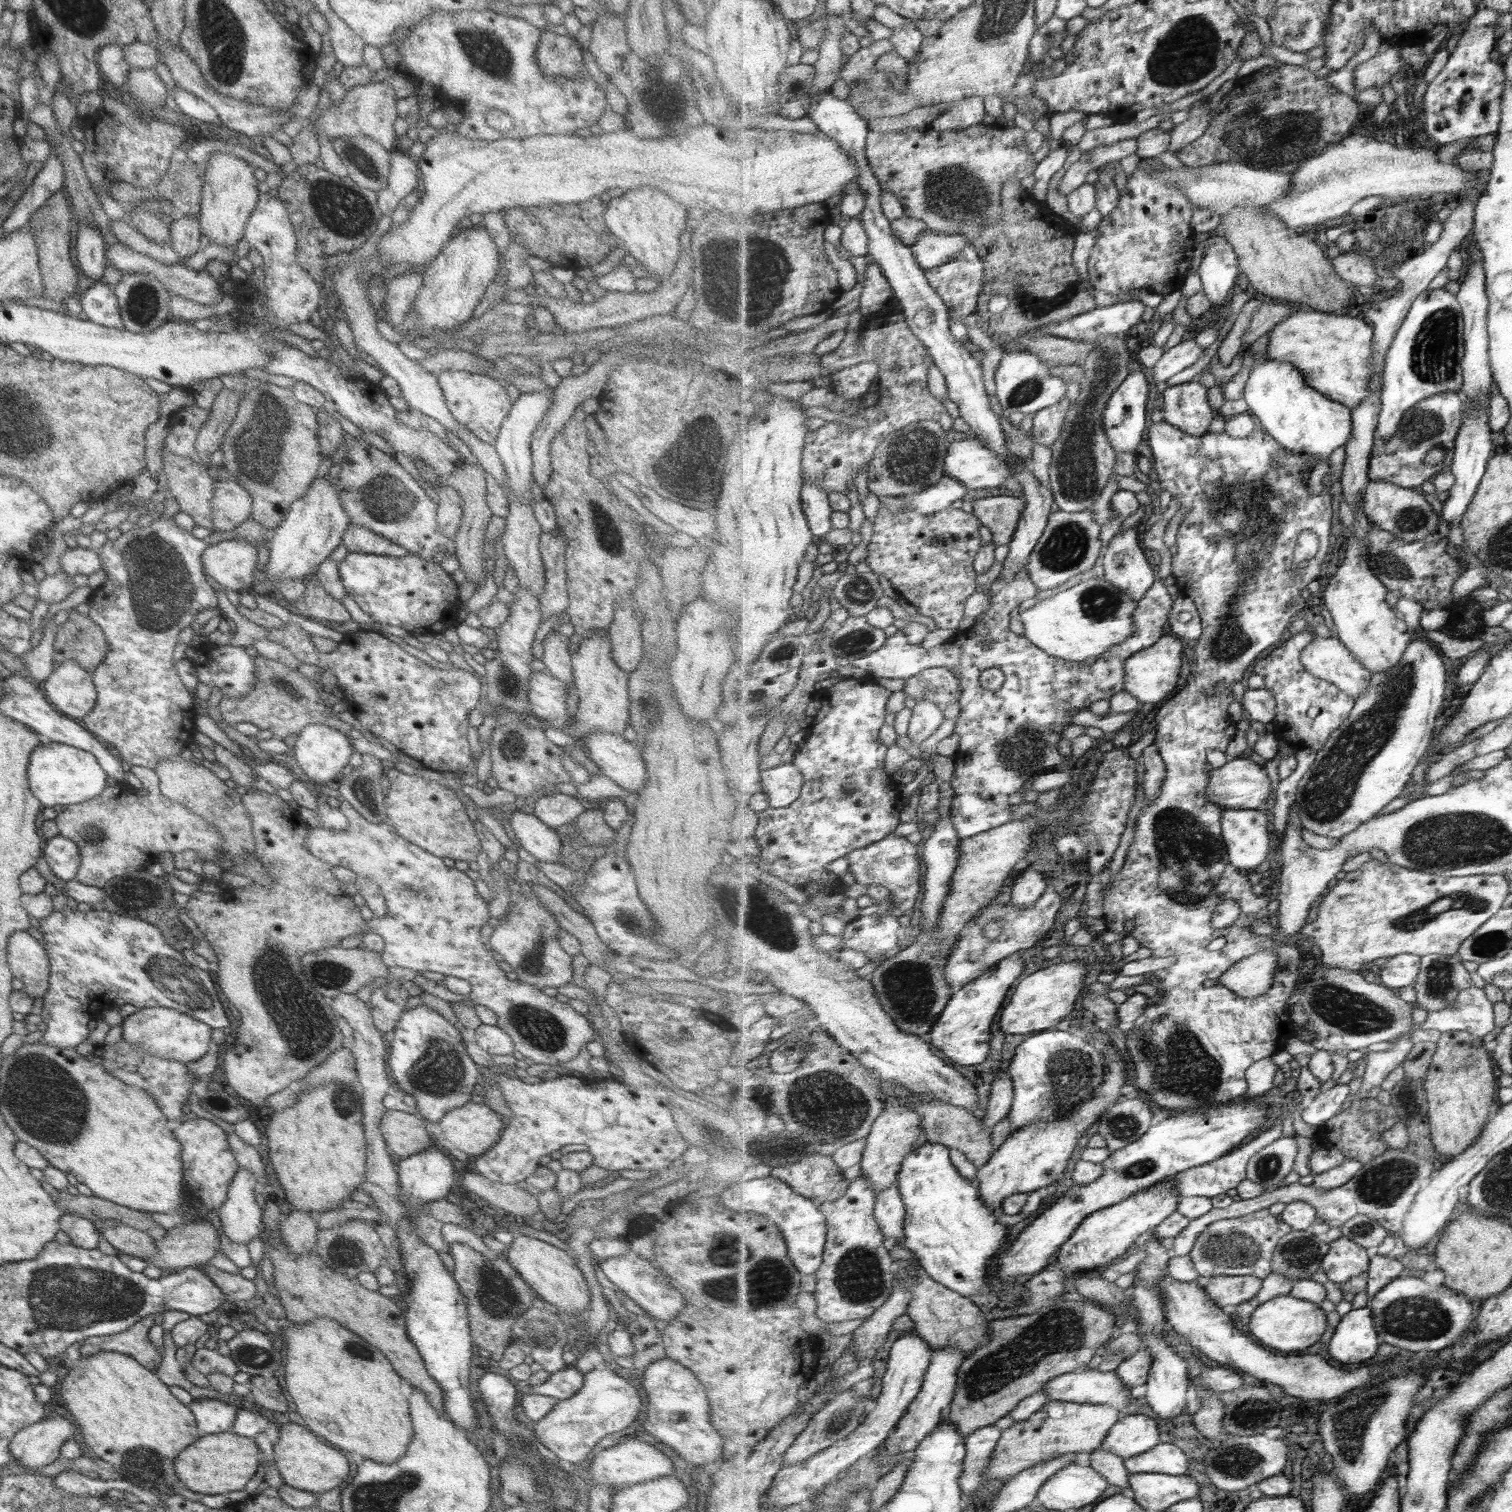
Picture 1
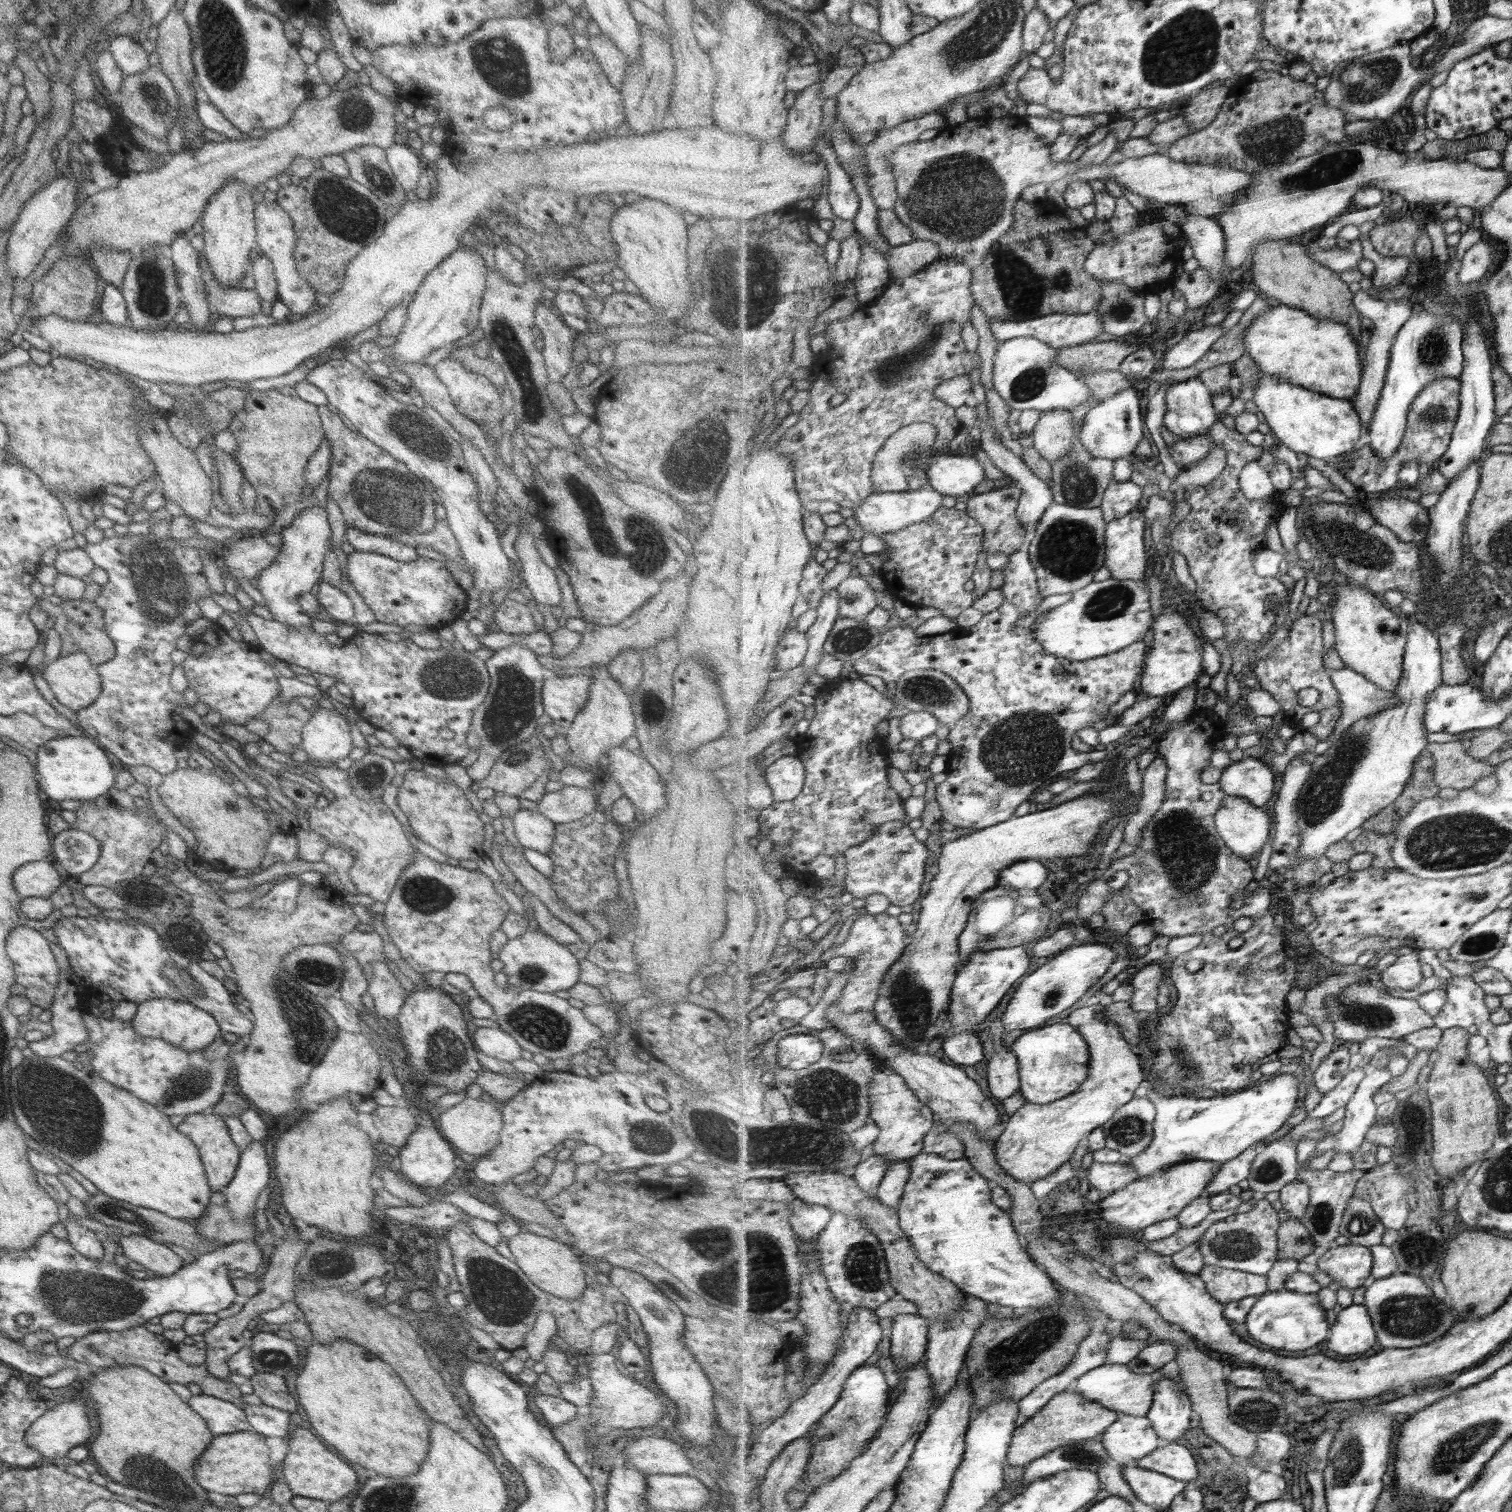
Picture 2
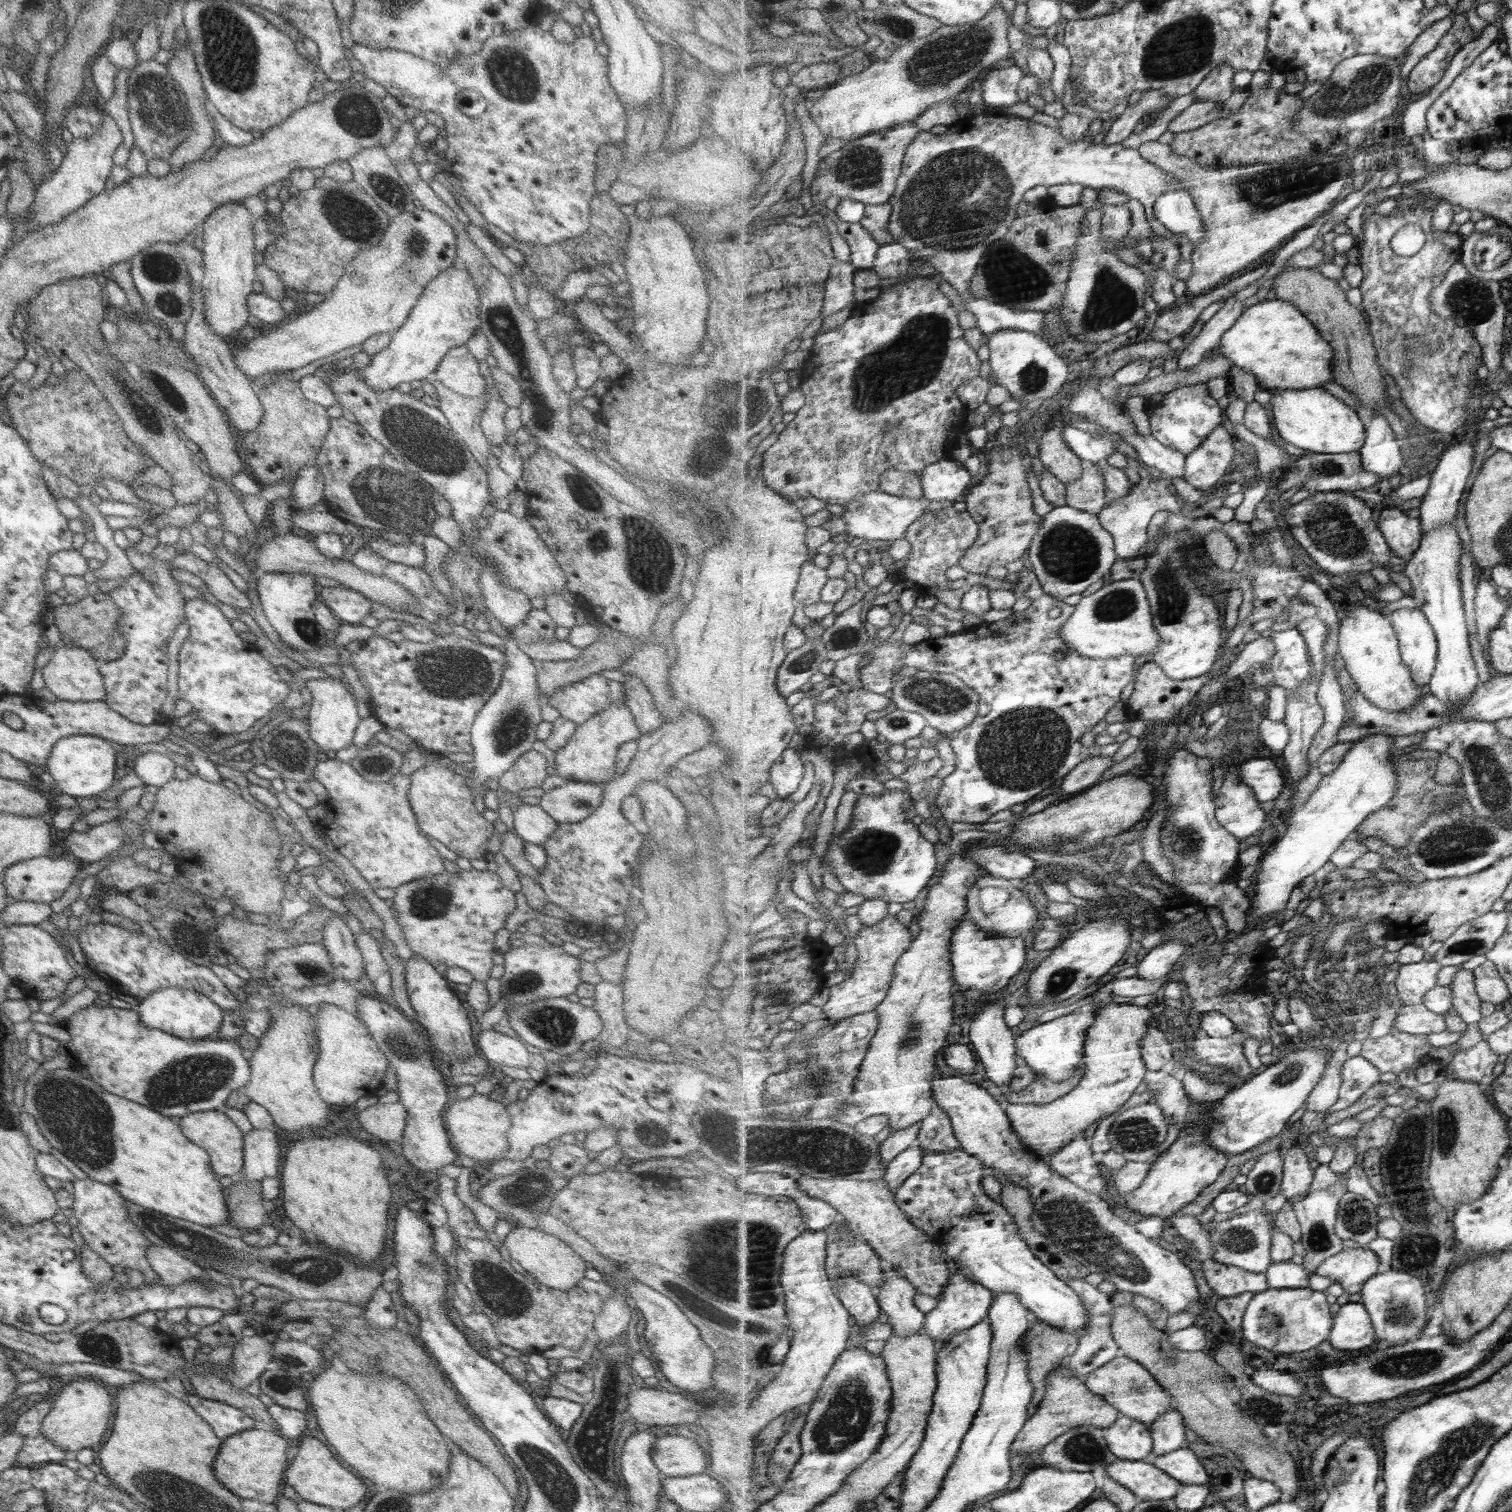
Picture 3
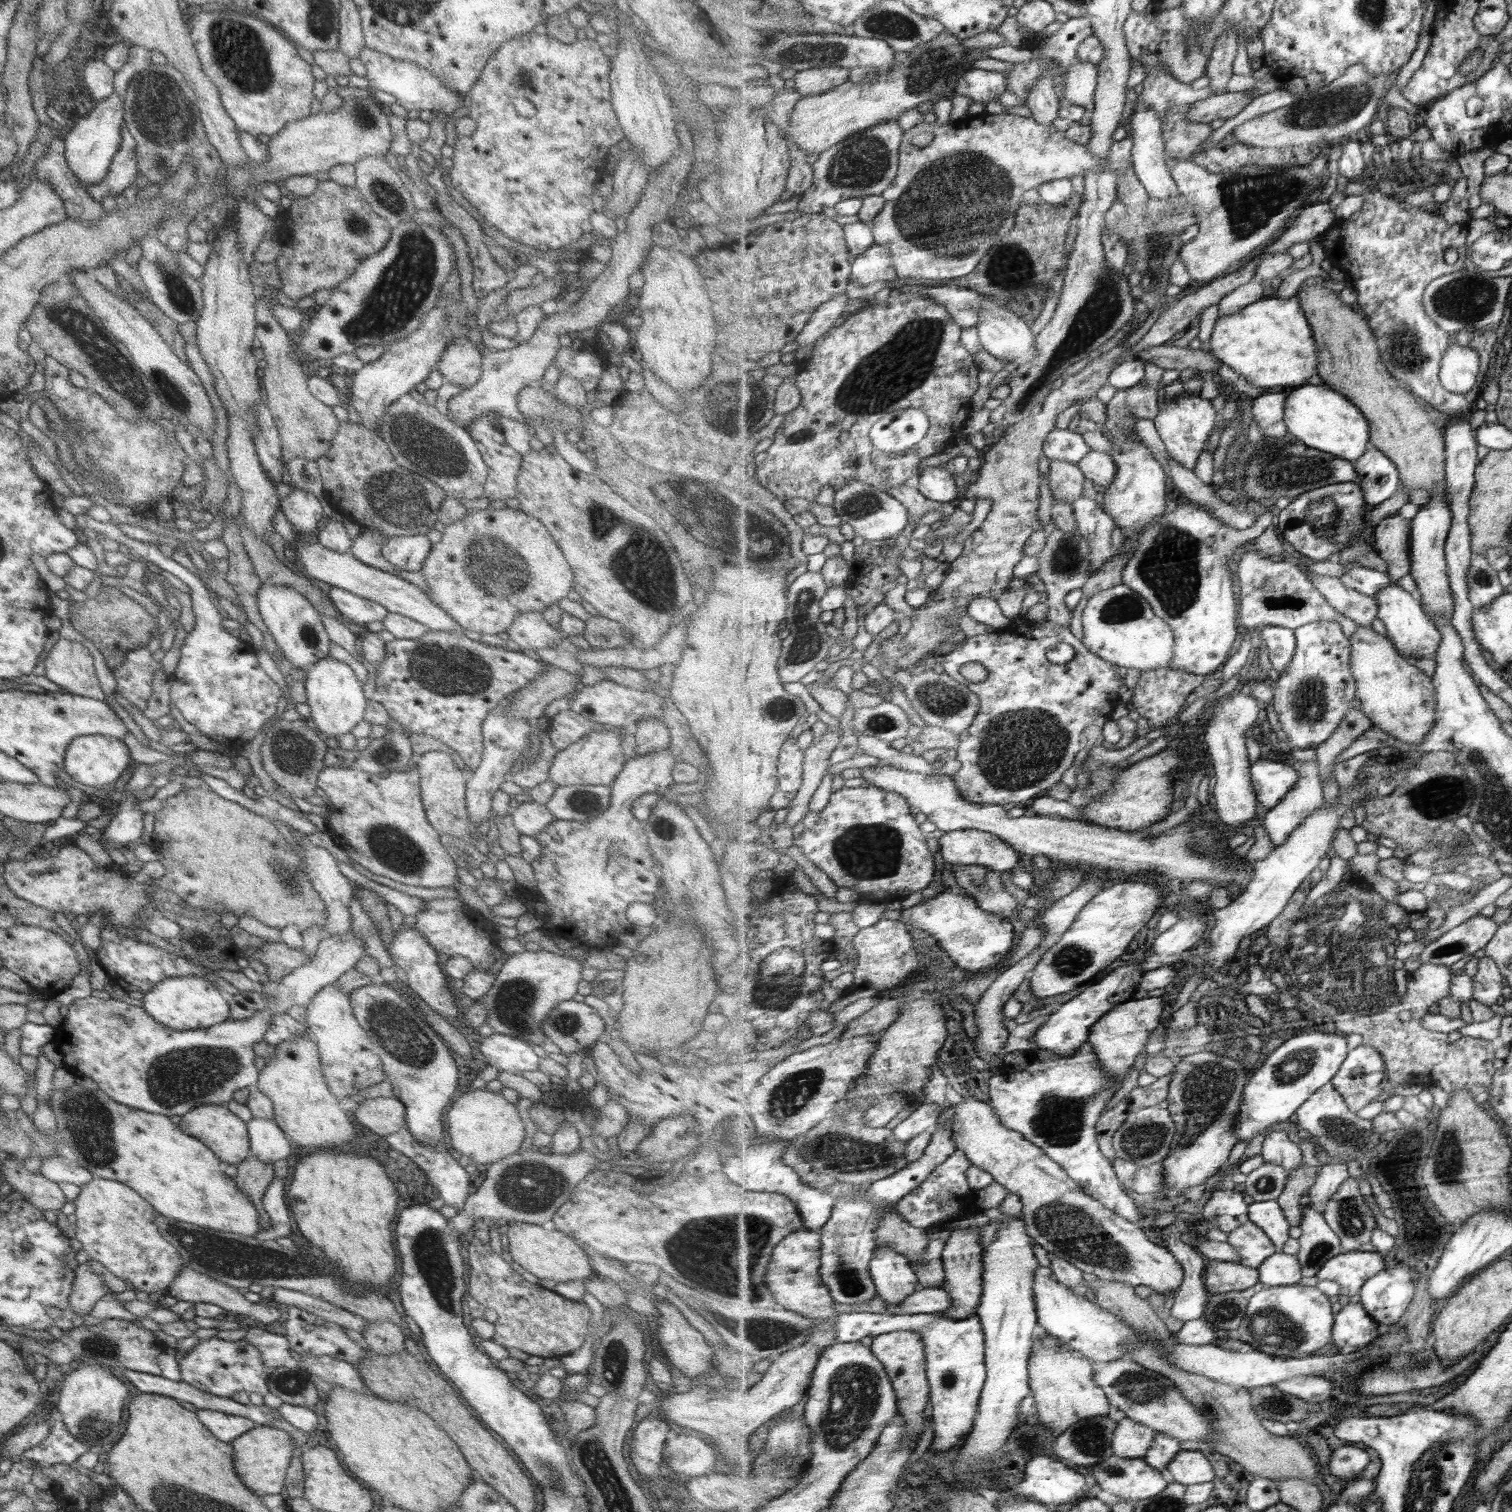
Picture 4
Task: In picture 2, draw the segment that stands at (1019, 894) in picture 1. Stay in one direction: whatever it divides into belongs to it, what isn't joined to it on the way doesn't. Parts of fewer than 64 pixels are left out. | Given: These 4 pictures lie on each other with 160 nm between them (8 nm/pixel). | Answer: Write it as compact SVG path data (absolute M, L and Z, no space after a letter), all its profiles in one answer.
M1026 860L1010 864L1001 874L1009 886L1015 889L1036 889L1047 880L1044 861Z

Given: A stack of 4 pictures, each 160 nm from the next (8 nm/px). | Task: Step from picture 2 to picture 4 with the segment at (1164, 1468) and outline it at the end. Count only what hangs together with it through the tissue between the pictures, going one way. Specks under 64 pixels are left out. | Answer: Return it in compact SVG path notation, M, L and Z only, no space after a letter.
M1203 1447L1200 1450L1182 1450L1167 1468L1174 1481L1186 1487L1215 1480L1214 1464L1207 1458Z

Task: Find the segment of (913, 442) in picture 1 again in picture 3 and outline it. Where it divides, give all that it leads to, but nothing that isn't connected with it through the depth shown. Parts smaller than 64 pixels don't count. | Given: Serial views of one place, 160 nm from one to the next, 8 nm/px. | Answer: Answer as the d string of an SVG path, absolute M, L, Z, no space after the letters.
M899 467L891 468L882 474L880 490L907 498L923 498L920 472L908 470L903 472Z

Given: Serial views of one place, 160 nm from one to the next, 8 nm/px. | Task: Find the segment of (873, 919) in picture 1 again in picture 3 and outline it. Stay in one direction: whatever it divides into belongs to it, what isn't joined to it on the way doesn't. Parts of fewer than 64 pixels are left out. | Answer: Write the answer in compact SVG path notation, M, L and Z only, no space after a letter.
M887 916L873 926L864 925L854 937L858 951L852 974L841 983L831 985L829 997L823 1008L826 1018L832 1021L875 1011L890 992L896 975L897 961L909 950L913 942L911 930L897 920L896 916Z

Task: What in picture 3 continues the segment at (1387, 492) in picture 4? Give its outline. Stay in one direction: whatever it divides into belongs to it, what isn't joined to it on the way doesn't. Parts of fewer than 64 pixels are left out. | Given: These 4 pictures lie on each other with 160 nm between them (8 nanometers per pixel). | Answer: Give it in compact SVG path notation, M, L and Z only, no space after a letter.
M1383 415L1373 417L1366 428L1366 443L1360 450L1365 469L1380 478L1397 474L1406 461L1399 443L1387 418Z

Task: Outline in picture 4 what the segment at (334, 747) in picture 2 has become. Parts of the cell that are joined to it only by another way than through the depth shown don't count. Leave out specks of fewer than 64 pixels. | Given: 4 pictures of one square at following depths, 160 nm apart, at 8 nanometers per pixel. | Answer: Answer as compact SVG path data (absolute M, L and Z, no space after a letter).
M324 657L306 669L304 694L311 712L307 722L323 739L336 739L340 734L349 733L353 726L361 722L367 703L362 684L355 678L351 668L334 657Z

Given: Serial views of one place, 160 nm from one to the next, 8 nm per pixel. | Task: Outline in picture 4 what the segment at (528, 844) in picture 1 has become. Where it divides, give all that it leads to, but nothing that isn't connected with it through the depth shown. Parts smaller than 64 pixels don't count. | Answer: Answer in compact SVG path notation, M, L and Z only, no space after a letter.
M522 802L517 807L508 810L512 825L521 835L534 837L541 832L554 818L545 805L535 802Z

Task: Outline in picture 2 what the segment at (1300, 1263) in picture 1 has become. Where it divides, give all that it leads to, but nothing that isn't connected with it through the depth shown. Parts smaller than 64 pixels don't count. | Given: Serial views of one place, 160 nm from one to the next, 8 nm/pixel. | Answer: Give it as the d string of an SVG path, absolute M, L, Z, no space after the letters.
M1283 1217L1278 1232L1279 1259L1297 1259L1299 1262L1313 1250L1317 1250L1315 1241L1307 1227L1297 1218Z

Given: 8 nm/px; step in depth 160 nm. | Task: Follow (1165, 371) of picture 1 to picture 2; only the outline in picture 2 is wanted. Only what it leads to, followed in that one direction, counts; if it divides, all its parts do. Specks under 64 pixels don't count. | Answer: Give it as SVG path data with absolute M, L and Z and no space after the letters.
M1221 324L1194 326L1176 345L1167 349L1161 368L1183 370L1193 366L1225 333Z

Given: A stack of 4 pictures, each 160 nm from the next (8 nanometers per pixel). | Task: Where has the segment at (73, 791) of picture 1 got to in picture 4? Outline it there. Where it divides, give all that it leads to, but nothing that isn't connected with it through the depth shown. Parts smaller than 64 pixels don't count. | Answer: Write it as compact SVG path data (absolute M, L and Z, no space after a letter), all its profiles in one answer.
M101 735L77 736L66 746L61 770L73 781L100 788L103 784L114 783L129 764L127 747L122 740Z

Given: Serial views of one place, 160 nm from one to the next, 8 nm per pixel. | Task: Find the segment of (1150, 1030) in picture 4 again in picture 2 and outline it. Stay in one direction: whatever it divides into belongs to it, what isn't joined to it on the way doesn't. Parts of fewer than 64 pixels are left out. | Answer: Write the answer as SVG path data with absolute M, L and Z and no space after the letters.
M1095 1002L1093 1005L1078 1008L1070 1014L1069 1024L1075 1025L1090 1045L1090 1077L1086 1082L1071 1096L1055 1101L1053 1104L1031 1104L1027 1101L1025 1106L1019 1112L1015 1112L1015 1115L1011 1116L1005 1124L1003 1135L996 1142L996 1158L1003 1170L1017 1182L1025 1182L1025 1184L1039 1182L1047 1176L1053 1176L1053 1172L1059 1172L1063 1164L1067 1164L1073 1158L1073 1152L1077 1150L1079 1141L1088 1139L1097 1128L1109 1123L1120 1109L1135 1099L1135 1090L1143 1084L1145 1074L1143 1074L1141 1058L1133 1049L1131 1050L1133 1046L1123 1036L1120 1026L1104 1013L1105 1007Z

